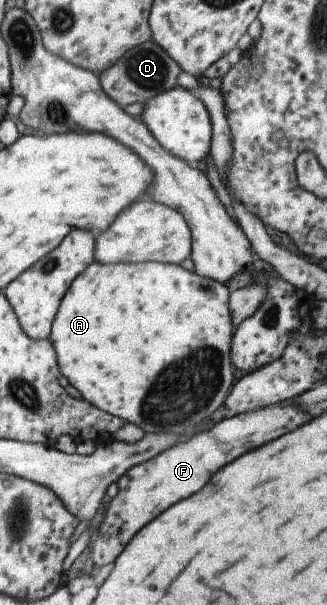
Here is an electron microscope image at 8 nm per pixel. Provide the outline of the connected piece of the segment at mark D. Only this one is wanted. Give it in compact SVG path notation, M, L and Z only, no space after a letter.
M151 39L126 51L122 57L120 57L120 61L116 61L97 75L104 95L110 101L114 101L116 105L123 108L131 103L144 103L150 97L154 97L156 93L177 85L176 75L178 75L180 67L164 53L164 49L160 49Z

